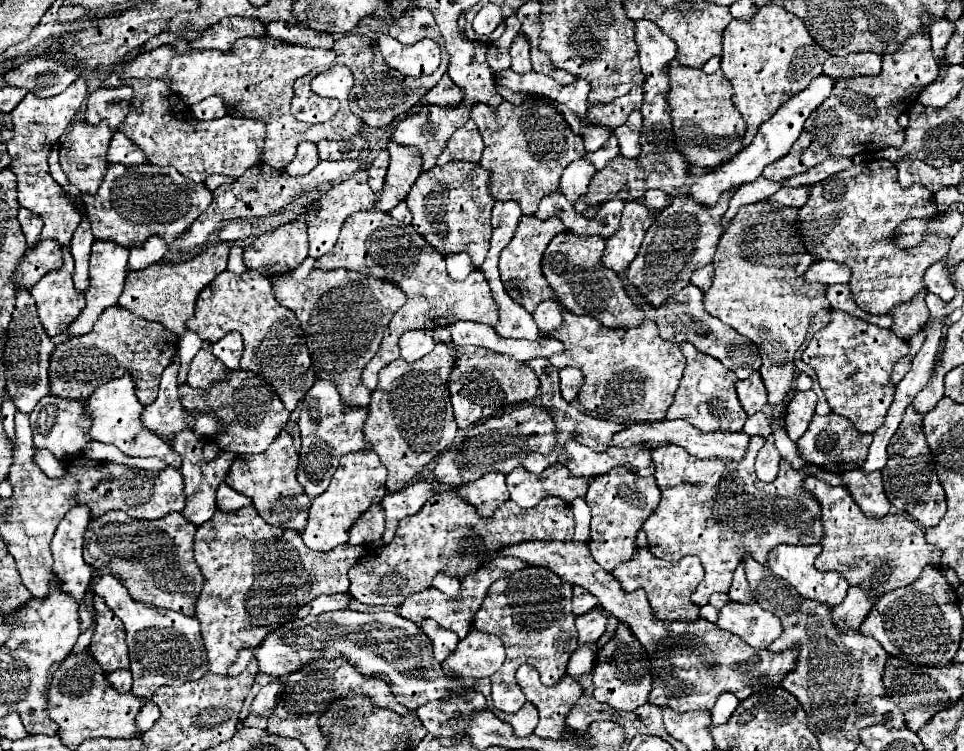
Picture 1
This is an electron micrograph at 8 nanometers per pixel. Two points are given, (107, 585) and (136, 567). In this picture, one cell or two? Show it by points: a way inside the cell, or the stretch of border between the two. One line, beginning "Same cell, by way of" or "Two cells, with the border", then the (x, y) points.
Two cells, with the border (97, 572), (104, 570), (110, 575), (117, 577), (120, 583), (128, 589), (132, 599), (170, 611)

